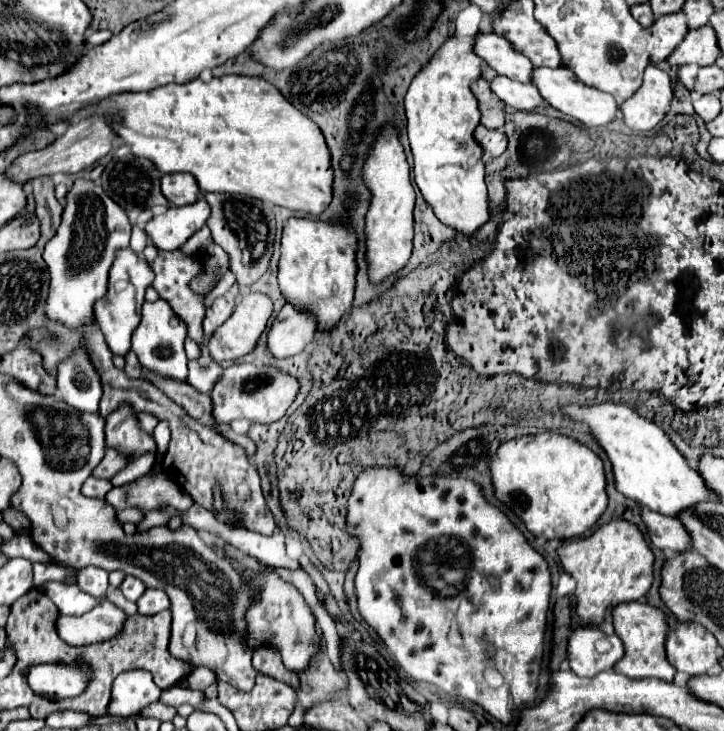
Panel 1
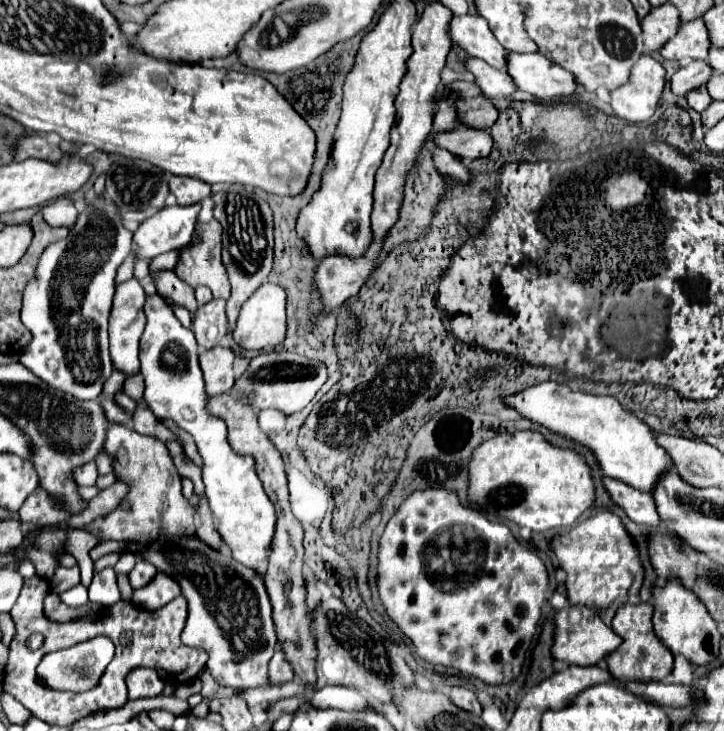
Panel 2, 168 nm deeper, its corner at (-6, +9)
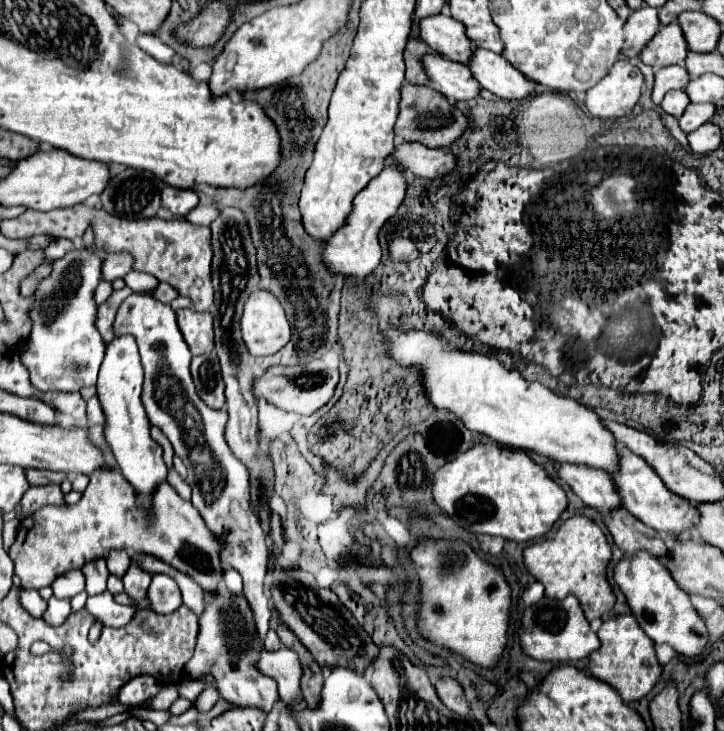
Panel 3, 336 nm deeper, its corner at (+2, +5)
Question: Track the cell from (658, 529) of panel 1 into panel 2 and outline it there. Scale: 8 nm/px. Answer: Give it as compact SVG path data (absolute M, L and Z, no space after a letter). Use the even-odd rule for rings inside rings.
M604 477L604 487L612 495L614 503L620 505L630 519L644 525L646 529L658 527L660 517L658 517L656 503L654 503L652 495L638 491L638 489L632 489L630 485L624 485L622 481L608 479L608 477Z

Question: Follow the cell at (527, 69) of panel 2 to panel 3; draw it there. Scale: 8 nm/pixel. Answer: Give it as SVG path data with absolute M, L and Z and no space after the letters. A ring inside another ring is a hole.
M474 47L470 59L466 61L466 67L480 83L480 87L502 99L524 99L536 87L532 81L524 81L524 77L520 77L520 73L516 73L516 69L504 61L504 57L492 51Z

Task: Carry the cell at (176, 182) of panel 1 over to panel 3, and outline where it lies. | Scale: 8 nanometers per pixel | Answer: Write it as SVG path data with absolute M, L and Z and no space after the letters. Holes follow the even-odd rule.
M164 187L162 189L162 205L168 211L172 211L174 217L186 217L198 205L198 195L192 189Z

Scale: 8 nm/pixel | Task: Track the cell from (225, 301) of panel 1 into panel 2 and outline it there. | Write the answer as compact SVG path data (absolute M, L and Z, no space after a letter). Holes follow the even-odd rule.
M212 299L210 303L198 307L198 311L194 315L192 331L196 335L200 349L216 347L224 339L224 335L228 333L226 301L224 299Z

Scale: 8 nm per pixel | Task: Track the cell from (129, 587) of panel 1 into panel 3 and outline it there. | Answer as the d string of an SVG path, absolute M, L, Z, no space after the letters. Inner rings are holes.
M132 563L130 569L126 571L126 575L122 577L122 583L124 583L124 591L136 603L146 601L146 593L148 593L148 585L150 585L150 573L148 571L144 571L136 563Z

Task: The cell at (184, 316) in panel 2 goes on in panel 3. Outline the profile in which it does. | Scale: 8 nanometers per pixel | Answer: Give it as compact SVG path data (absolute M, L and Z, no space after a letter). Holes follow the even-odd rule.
M132 271L124 277L124 283L134 291L148 291L158 285L156 277L148 277L148 273L132 273Z

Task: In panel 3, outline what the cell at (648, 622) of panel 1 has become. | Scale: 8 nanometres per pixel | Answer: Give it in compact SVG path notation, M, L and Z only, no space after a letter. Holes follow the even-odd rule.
M628 613L628 615L606 619L598 629L598 639L602 643L600 649L588 655L590 675L594 675L600 681L606 681L612 689L616 689L626 705L632 705L638 699L646 697L654 689L654 685L660 681L662 665L656 659L654 643L640 629L640 625L636 625L636 617Z

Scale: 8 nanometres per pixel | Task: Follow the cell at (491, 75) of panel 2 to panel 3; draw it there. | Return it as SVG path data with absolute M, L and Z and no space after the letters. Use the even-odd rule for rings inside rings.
M422 55L420 61L430 79L430 87L442 93L450 103L478 97L480 85L472 81L466 65L446 61L440 55Z

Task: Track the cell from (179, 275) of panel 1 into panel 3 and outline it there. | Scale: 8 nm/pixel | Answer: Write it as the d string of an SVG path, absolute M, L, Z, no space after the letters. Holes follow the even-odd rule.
M158 283L158 287L156 287L156 289L152 289L152 291L150 291L150 295L152 295L154 299L162 301L162 303L170 303L172 299L176 299L176 297L178 297L178 293L176 293L168 283Z

